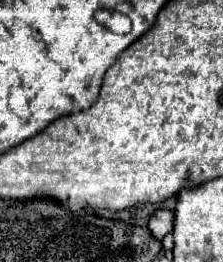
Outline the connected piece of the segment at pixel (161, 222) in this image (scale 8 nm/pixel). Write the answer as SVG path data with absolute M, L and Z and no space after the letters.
M167 209L155 211L151 215L151 219L149 219L149 231L151 231L151 235L157 241L161 241L167 233L173 233L173 219L175 219L175 215L171 211L167 211Z

